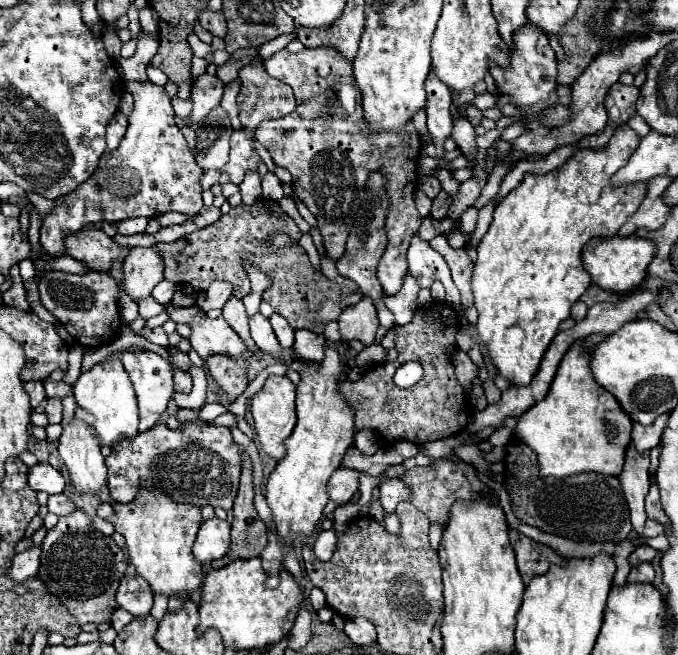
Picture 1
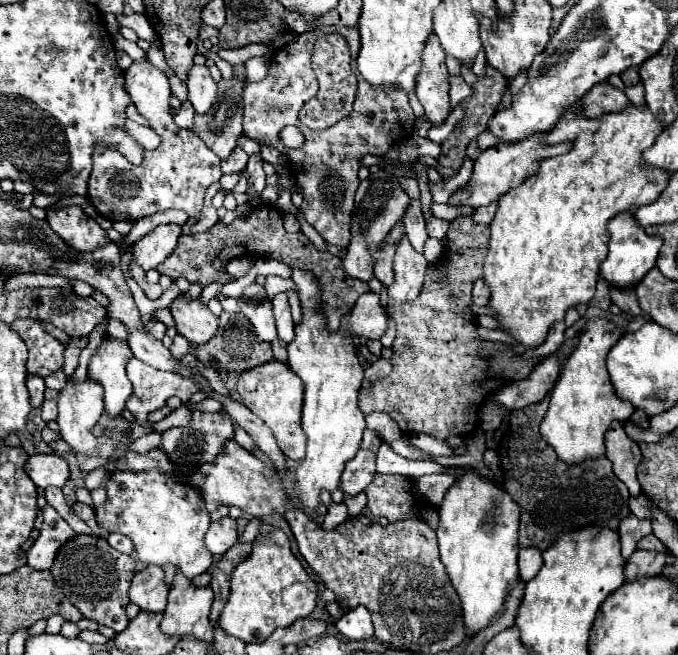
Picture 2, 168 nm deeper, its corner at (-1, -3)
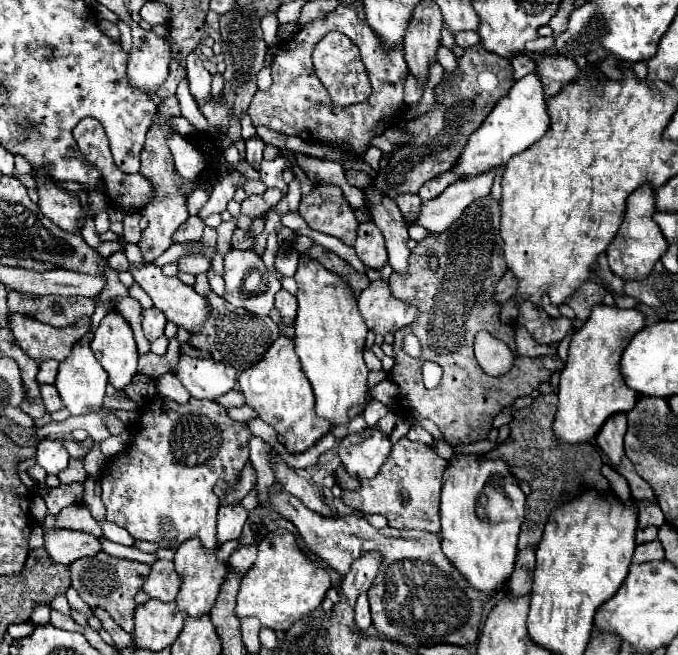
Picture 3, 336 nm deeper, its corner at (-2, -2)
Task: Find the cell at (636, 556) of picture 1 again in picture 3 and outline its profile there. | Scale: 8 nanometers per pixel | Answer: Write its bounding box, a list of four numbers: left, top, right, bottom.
[636,527,658,545]

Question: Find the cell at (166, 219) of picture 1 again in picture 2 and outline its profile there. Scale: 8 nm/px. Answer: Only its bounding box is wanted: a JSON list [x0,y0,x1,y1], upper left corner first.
[133,224,181,272]

